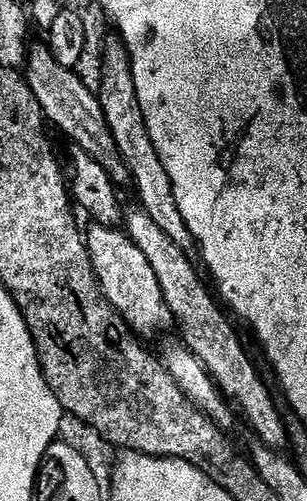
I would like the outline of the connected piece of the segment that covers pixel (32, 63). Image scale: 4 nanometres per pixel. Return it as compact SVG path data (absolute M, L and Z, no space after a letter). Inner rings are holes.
M33 44L29 48L26 58L26 80L28 86L34 91L38 103L42 107L47 124L49 126L57 125L72 145L82 147L86 155L98 159L102 167L112 176L117 186L124 187L129 184L128 168L114 143L114 139L108 130L106 115L100 106L100 98L95 92L88 90L88 85L79 77L76 69L67 69L54 59L51 49L47 44Z

